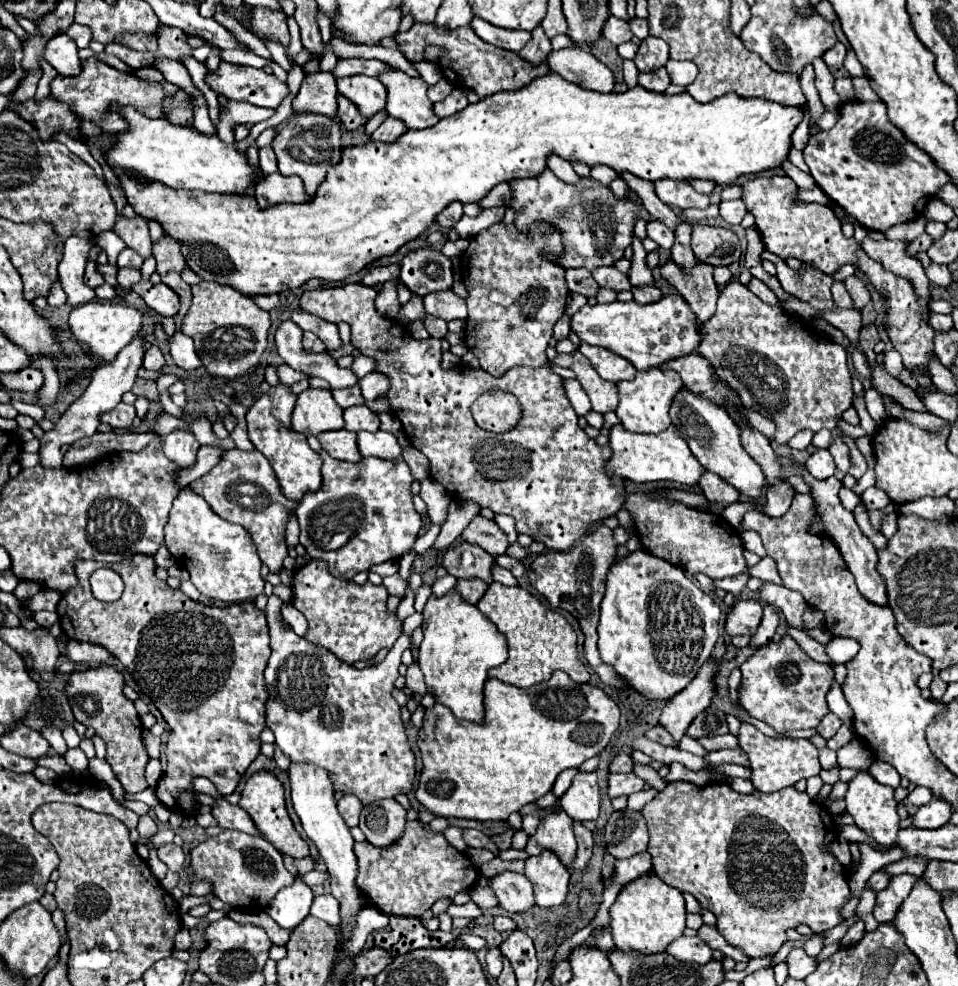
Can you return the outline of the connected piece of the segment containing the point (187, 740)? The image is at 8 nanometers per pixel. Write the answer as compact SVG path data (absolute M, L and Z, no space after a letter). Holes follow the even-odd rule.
M144 554L130 556L128 560L122 560L118 564L76 560L74 570L78 584L62 594L62 600L58 602L56 608L60 616L62 634L70 640L104 646L114 658L118 658L126 666L126 670L134 676L140 690L148 698L152 698L152 702L156 704L156 708L162 712L164 720L170 726L170 738L166 744L168 768L164 776L158 780L156 796L160 804L164 804L170 812L176 812L184 818L196 816L194 812L194 808L198 806L196 796L182 796L182 790L192 790L192 780L198 776L206 776L208 780L214 782L220 794L232 794L242 774L260 752L260 732L264 728L268 700L264 670L270 658L270 630L266 616L250 600L222 608L204 606L200 602L190 600L186 594L182 594L182 590L174 590L164 580L156 578L154 558ZM104 566L118 572L126 586L122 596L114 602L96 600L90 590L88 580L92 572Z

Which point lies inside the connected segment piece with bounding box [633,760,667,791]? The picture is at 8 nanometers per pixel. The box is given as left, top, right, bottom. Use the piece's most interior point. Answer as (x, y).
(644, 771)

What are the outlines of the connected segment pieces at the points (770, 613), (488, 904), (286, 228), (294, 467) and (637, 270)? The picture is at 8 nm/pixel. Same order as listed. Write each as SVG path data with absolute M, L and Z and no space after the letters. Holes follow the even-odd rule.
M762 602L762 606L764 606L762 622L758 626L758 632L750 640L750 646L754 646L754 648L760 648L760 646L768 644L772 640L772 636L776 634L776 628L778 628L778 622L780 622L780 616L778 616L774 606L770 606L766 602Z
M476 887L470 892L471 901L478 905L482 910L498 906L498 901L489 887Z
M550 72L546 76L540 76L536 80L532 80L528 86L514 90L514 92L498 92L490 98L482 98L478 104L470 104L466 106L462 112L456 112L454 116L448 116L444 120L440 120L438 124L424 128L424 130L408 130L400 140L396 140L396 144L380 144L374 140L368 140L364 144L358 146L346 146L340 164L332 166L326 174L326 180L320 184L320 188L316 190L316 196L312 202L308 204L276 204L270 208L260 208L254 196L228 196L228 194L208 194L208 192L188 192L188 190L172 190L160 182L150 182L150 180L142 180L136 174L130 172L122 172L116 170L116 178L120 180L120 186L126 194L128 204L134 208L134 212L146 220L156 220L164 234L174 238L178 244L182 244L182 256L186 260L186 264L202 278L202 280L214 280L218 284L228 284L234 290L252 296L252 294L278 294L282 290L288 288L298 288L302 286L306 280L310 278L320 278L320 280L328 280L328 282L342 282L348 276L360 272L362 268L366 268L368 264L372 264L378 258L384 256L392 256L400 246L404 246L406 242L418 238L420 234L424 234L428 230L428 226L436 220L436 216L450 204L450 202L478 202L482 200L496 184L500 182L508 182L508 180L516 180L516 178L528 178L528 176L538 176L540 172L544 172L546 168L546 158L548 154L558 154L568 162L586 162L588 166L596 166L596 164L606 164L610 168L614 168L618 174L622 172L632 172L634 176L642 178L642 180L662 180L662 178L672 178L672 180L690 180L690 178L702 178L702 180L712 180L720 186L732 184L736 178L744 176L744 174L758 174L762 170L770 170L770 168L778 168L786 158L788 152L792 148L790 142L790 134L796 128L796 124L800 122L800 112L796 112L796 108L784 108L780 104L772 104L768 100L760 100L760 98L752 98L752 100L744 100L736 94L724 94L722 98L716 98L714 102L708 104L700 104L696 102L692 96L688 96L688 92L682 92L678 96L670 96L670 94L652 94L650 90L636 86L632 90L626 90L624 94L600 94L594 90L584 90L578 84L566 82L562 76ZM268 220L278 220L274 224L274 228L268 232Z
M278 382L250 406L246 422L250 442L268 458L282 494L292 502L300 502L304 494L316 492L322 486L322 458L308 446L304 434L298 434L290 428L290 414L294 410L294 404L296 394L292 394L290 386Z
M634 238L632 242L632 248L634 248L634 256L632 256L632 268L628 272L628 280L632 286L638 286L638 284L652 284L654 278L652 278L652 272L646 268L646 250L642 246L642 242L638 238Z

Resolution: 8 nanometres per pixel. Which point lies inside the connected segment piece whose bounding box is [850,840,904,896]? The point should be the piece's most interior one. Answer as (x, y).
(873, 859)

